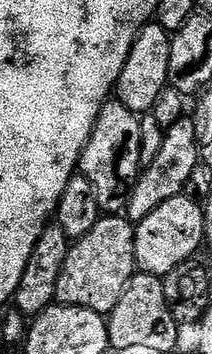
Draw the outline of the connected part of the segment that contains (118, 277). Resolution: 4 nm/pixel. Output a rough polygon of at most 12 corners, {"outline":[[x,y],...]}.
{"outline":[[104,214],[68,249],[56,300],[111,314],[136,275],[136,230]]}

